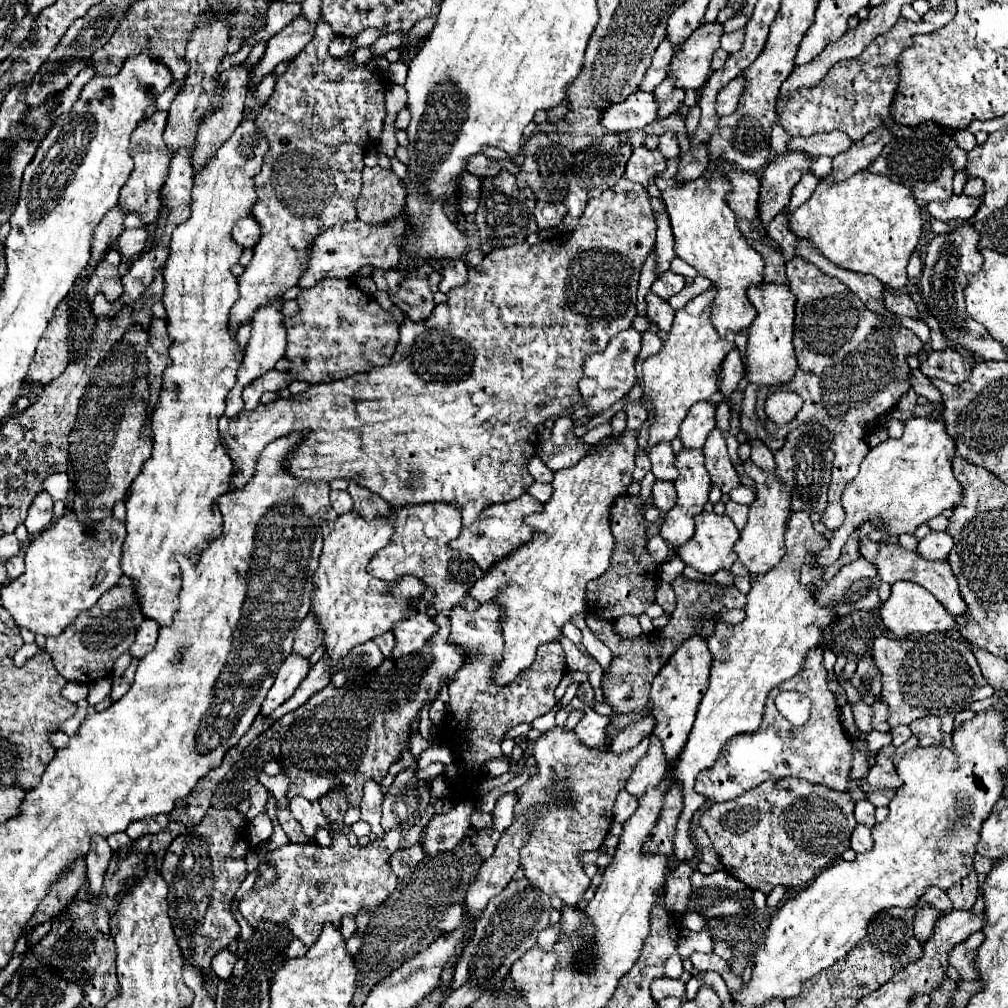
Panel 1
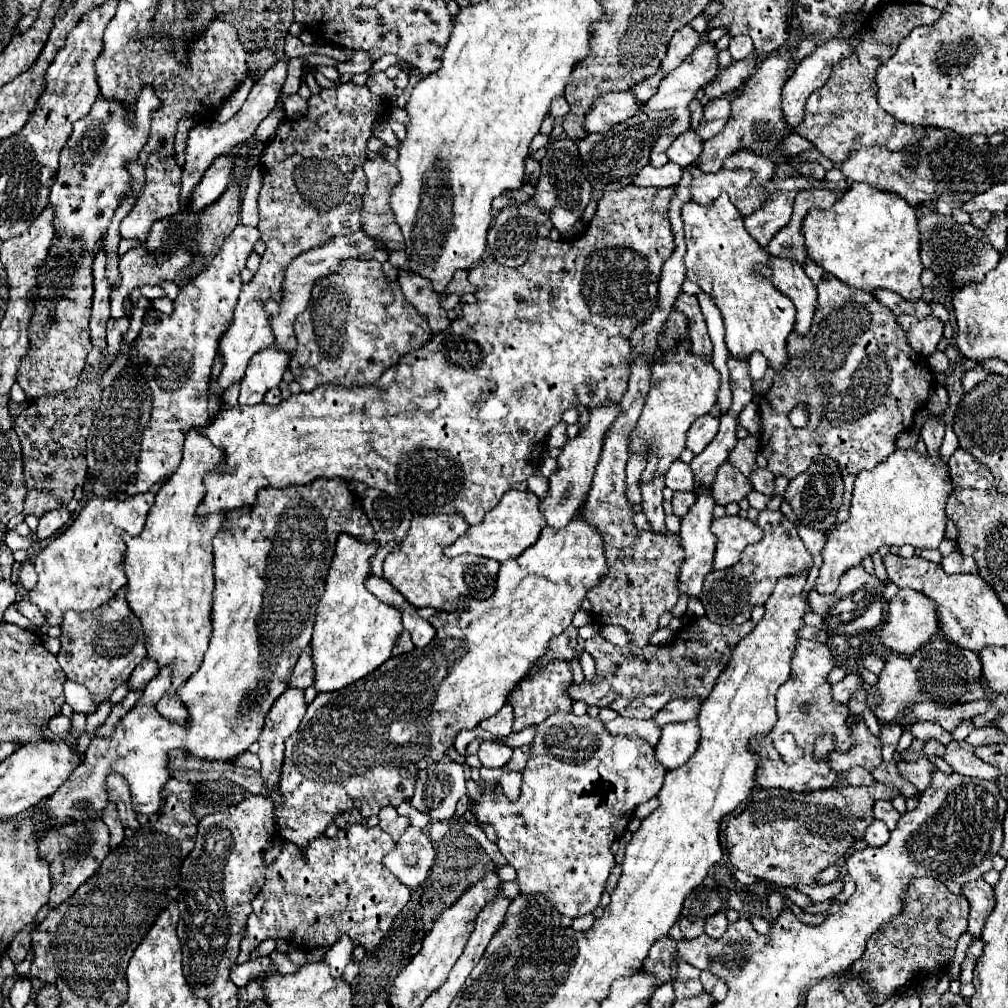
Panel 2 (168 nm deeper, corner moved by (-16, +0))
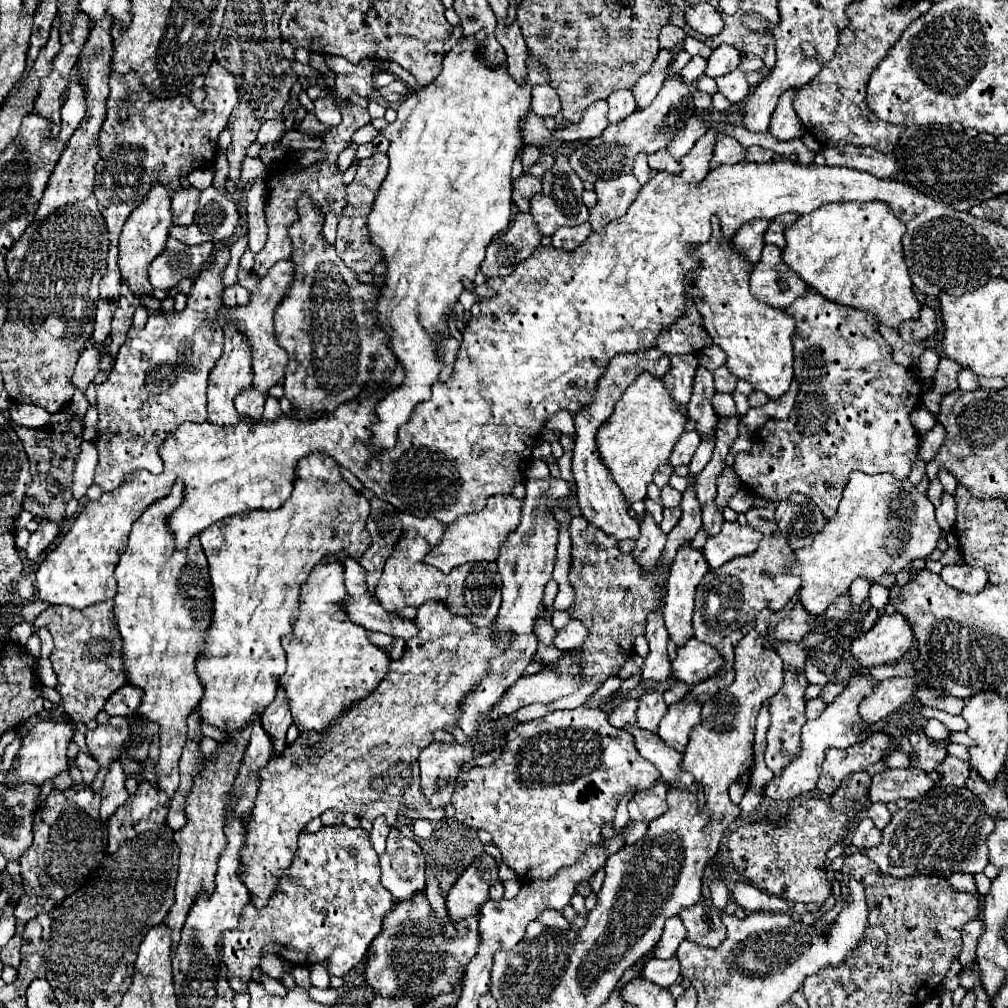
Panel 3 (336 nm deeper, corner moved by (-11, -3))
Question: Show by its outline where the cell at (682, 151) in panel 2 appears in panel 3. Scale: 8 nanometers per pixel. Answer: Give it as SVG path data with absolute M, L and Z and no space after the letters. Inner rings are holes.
M659 149L659 153L649 155L649 167L653 171L665 171L671 175L679 175L679 163L669 155L667 149Z

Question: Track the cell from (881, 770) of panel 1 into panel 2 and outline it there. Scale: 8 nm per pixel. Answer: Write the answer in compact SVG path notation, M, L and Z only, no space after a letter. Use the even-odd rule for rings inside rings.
M920 756L918 760L914 760L914 762L906 762L906 760L900 760L898 762L898 772L908 780L908 782L912 782L920 792L930 784L930 772L934 770L936 766L930 762L930 760L926 760L924 756Z

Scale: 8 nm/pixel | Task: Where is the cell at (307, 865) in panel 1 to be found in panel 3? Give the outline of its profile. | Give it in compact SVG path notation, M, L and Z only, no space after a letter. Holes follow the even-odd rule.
M335 825L335 827L321 827L317 833L309 833L309 831L303 831L299 835L299 851L293 859L293 863L283 871L281 879L277 881L275 885L275 893L271 895L269 899L269 905L265 909L255 909L253 905L247 905L239 917L239 925L237 929L233 931L227 931L223 933L221 937L221 957L223 957L223 963L227 967L227 979L229 979L229 985L233 991L247 991L247 983L251 981L251 971L255 967L259 967L259 961L267 955L267 953L273 953L277 957L281 957L283 961L291 963L291 965L303 965L303 967L309 967L309 965L315 965L315 963L327 963L327 969L329 969L329 975L337 975L337 977L343 977L345 973L349 973L367 953L367 947L371 945L371 941L375 939L375 935L381 931L381 921L383 921L383 915L391 909L391 905L395 903L395 899L391 897L391 893L381 885L379 881L379 865L377 865L377 853L375 849L371 847L369 843L369 833L361 827L357 829L349 829L347 825Z

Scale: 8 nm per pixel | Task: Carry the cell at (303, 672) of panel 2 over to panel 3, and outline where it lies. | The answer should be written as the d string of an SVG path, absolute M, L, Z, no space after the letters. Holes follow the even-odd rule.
M279 689L275 695L275 701L261 713L261 725L267 733L271 733L271 739L275 741L275 757L283 755L287 743L285 743L285 735L289 725L293 723L291 719L291 711L289 711L289 703L285 699L285 691Z

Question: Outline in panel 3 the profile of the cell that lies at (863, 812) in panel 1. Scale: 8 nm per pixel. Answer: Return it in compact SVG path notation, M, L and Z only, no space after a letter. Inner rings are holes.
M873 803L871 807L867 807L865 815L875 823L877 829L883 829L891 821L891 813L887 811L887 807L883 803Z

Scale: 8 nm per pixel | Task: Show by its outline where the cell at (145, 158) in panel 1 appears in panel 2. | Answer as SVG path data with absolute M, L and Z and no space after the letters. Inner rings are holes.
M150 154L148 162L146 162L146 180L144 180L142 194L138 196L134 210L130 210L130 214L120 222L122 238L138 238L144 242L148 232L150 232L150 226L156 220L162 220L166 216L176 214L180 210L180 204L178 204L180 180L182 180L182 168L178 166L176 156L168 156L166 160L160 160L156 154Z

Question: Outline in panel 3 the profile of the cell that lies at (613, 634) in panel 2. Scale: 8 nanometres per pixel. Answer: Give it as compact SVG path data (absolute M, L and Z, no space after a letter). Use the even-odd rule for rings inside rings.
M571 621L563 629L557 631L557 637L553 639L553 647L561 649L561 651L567 651L567 649L579 647L585 639L587 639L585 625L579 623L579 621Z

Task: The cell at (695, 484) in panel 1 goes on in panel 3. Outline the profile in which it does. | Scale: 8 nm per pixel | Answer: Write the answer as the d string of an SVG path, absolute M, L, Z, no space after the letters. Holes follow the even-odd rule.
M689 543L683 545L677 551L677 557L671 565L671 573L667 579L667 597L665 597L665 607L663 607L663 619L665 625L669 629L669 637L671 641L679 647L685 645L691 637L693 637L693 627L691 627L691 617L693 617L693 599L695 599L695 589L699 585L699 581L703 579L703 575L709 571L709 565L703 557L701 551L693 549Z

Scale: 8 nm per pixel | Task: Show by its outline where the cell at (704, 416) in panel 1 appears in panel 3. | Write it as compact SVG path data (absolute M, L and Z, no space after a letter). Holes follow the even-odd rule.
M691 431L691 433L683 433L683 437L679 437L679 441L675 443L675 449L671 453L671 465L679 467L679 465L689 465L695 449L699 447L699 433Z

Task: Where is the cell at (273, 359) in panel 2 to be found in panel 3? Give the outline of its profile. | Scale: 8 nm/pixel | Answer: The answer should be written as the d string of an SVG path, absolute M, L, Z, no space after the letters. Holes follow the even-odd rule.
M249 389L235 399L235 409L239 417L245 419L247 423L257 423L263 417L263 405L265 405L265 395L257 393L255 389Z

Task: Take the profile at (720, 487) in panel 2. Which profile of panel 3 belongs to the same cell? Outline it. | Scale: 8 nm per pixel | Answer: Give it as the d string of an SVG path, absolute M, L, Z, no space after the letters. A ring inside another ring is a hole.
M707 503L705 509L703 509L703 529L705 529L705 533L709 537L717 535L721 531L721 525L723 525L721 511L717 511L715 503Z

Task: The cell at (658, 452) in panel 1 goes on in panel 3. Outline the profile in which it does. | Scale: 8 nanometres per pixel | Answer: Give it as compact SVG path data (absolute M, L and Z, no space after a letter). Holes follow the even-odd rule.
M665 485L661 489L661 505L663 509L671 509L671 507L677 507L681 501L681 493L675 491L671 485Z

